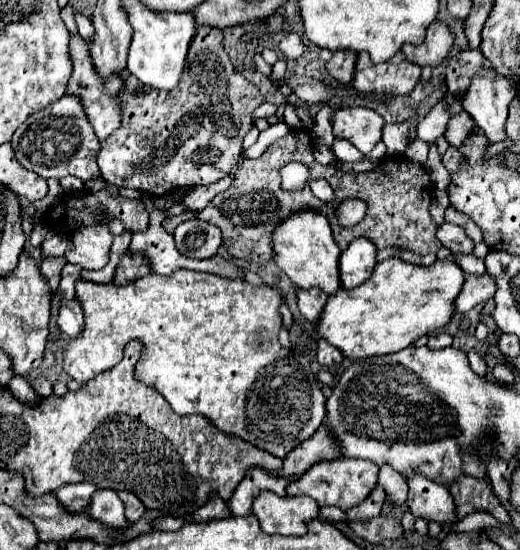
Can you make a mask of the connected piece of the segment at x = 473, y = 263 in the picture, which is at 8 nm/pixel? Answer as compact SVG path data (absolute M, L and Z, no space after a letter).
M456 254L454 256L454 262L466 272L466 274L482 274L486 268L484 268L484 262L480 258L476 258L474 254Z

